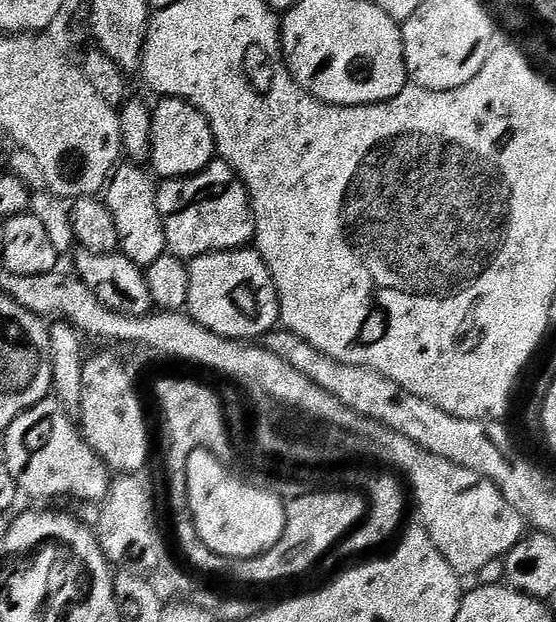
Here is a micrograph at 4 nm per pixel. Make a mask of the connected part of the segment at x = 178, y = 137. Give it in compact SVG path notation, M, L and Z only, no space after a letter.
M164 98L157 108L151 109L152 114L152 155L150 168L164 180L179 180L196 176L207 168L217 155L216 139L208 120L194 106L185 100Z

